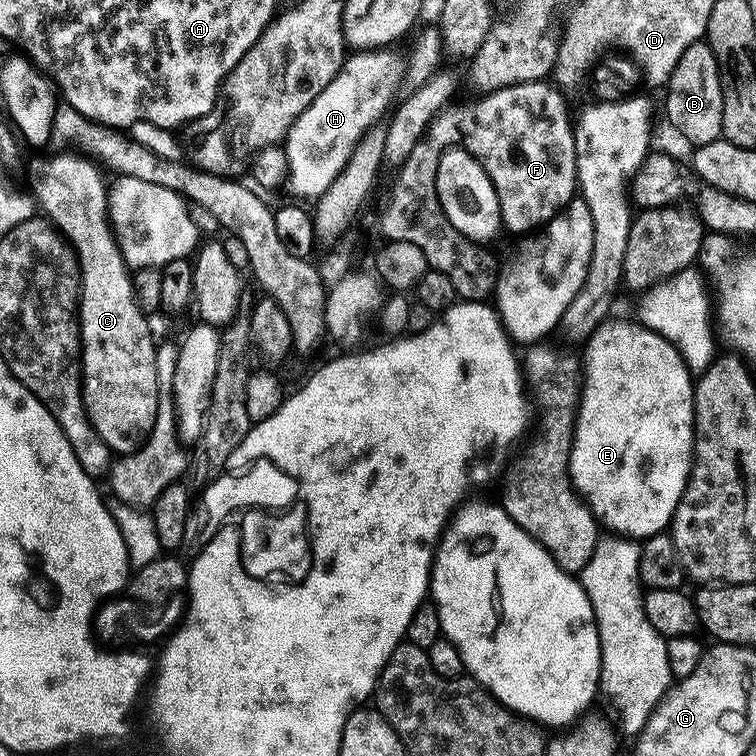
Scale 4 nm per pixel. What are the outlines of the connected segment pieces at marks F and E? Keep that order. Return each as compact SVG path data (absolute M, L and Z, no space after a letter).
M543 79L526 81L511 88L485 91L478 108L478 98L467 101L464 113L456 124L460 136L469 136L480 148L476 160L486 170L500 203L500 222L512 232L539 229L553 220L574 199L578 188L576 179L576 133L573 121L568 120L568 104L559 87L546 84Z
M609 318L594 330L594 334L586 341L588 350L582 354L582 364L616 364L616 372L620 372L620 380L592 380L592 408L588 408L588 400L581 395L580 410L576 413L576 435L572 441L572 457L568 463L568 472L572 476L572 484L580 493L588 509L605 529L613 533L629 538L643 538L653 536L656 532L663 532L671 525L672 517L676 514L676 507L684 493L684 487L688 484L688 474L692 470L692 457L694 455L694 409L692 398L694 395L694 376L689 372L684 360L678 354L678 350L666 338L658 333L651 332L639 322L631 324L628 320L615 320Z

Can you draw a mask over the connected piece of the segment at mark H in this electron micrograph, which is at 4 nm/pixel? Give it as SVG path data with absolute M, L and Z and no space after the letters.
M368 50L349 55L330 86L298 114L282 141L289 190L296 196L323 195L342 174L360 140L378 122L376 110L386 106L386 100L392 100L388 92L376 92L376 70L368 68Z

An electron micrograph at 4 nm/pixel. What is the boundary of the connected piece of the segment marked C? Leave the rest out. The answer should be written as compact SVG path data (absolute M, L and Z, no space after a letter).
M84 154L56 155L60 156L42 161L33 170L31 195L39 211L41 208L45 212L41 213L62 233L78 261L78 363L84 410L113 453L135 452L142 437L152 431L158 414L157 341L152 340L148 329L149 317L136 305L130 269L116 245L108 217L110 188L104 185L101 165L91 164Z

